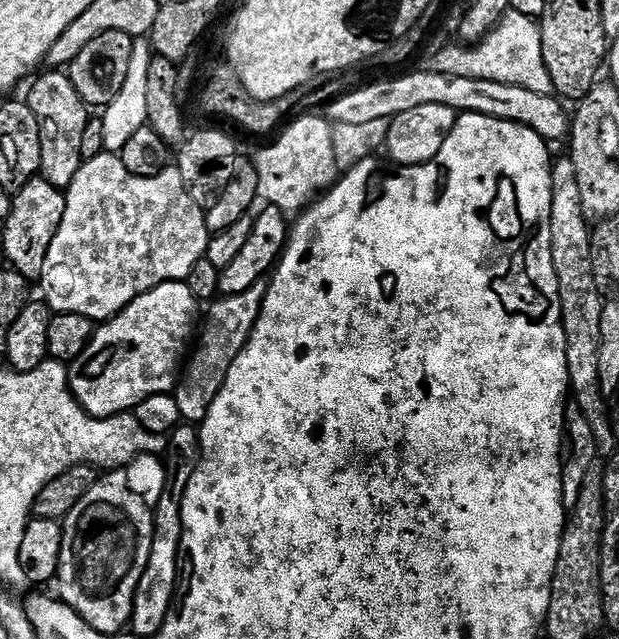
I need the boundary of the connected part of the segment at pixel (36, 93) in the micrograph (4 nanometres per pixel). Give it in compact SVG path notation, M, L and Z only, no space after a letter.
M62 70L46 72L30 88L28 103L32 114L40 122L40 162L42 163L41 179L52 182L52 186L63 190L69 188L72 178L84 163L80 154L80 141L84 138L84 126L92 119L91 109L76 94L69 75Z

